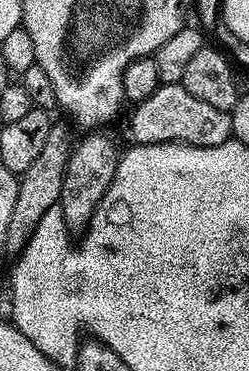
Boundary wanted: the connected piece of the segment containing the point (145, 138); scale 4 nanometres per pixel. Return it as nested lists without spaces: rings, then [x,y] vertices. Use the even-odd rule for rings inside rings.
[[[160,84],[149,96],[149,100],[141,100],[131,114],[131,134],[134,141],[141,146],[165,144],[166,142],[182,142],[184,146],[216,146],[232,141],[231,115],[221,108],[213,108],[213,104],[205,104],[205,100],[197,100],[193,92],[189,92],[182,84]]]

